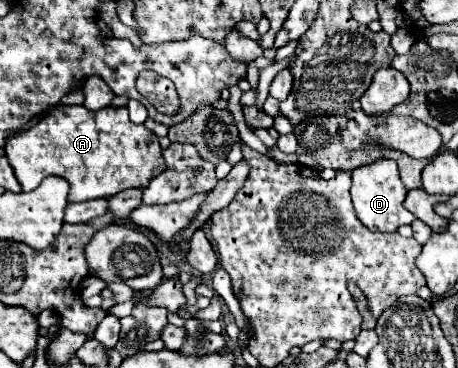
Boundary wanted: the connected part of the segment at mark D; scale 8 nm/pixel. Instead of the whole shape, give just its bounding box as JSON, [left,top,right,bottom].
[352,159,416,233]

